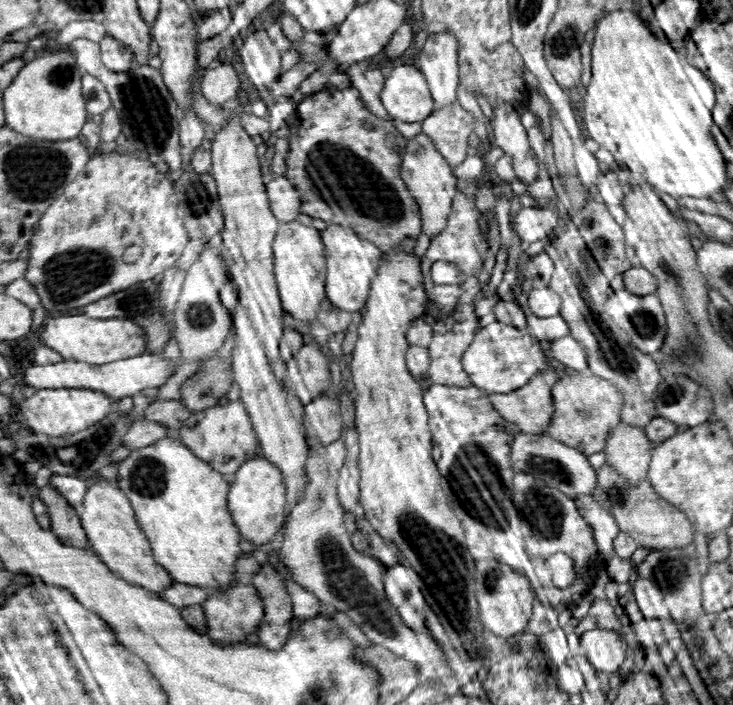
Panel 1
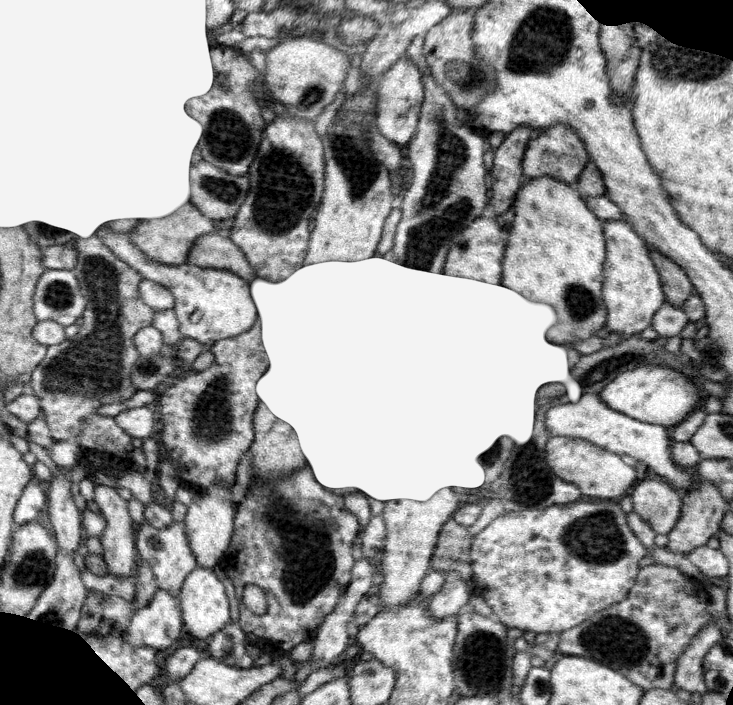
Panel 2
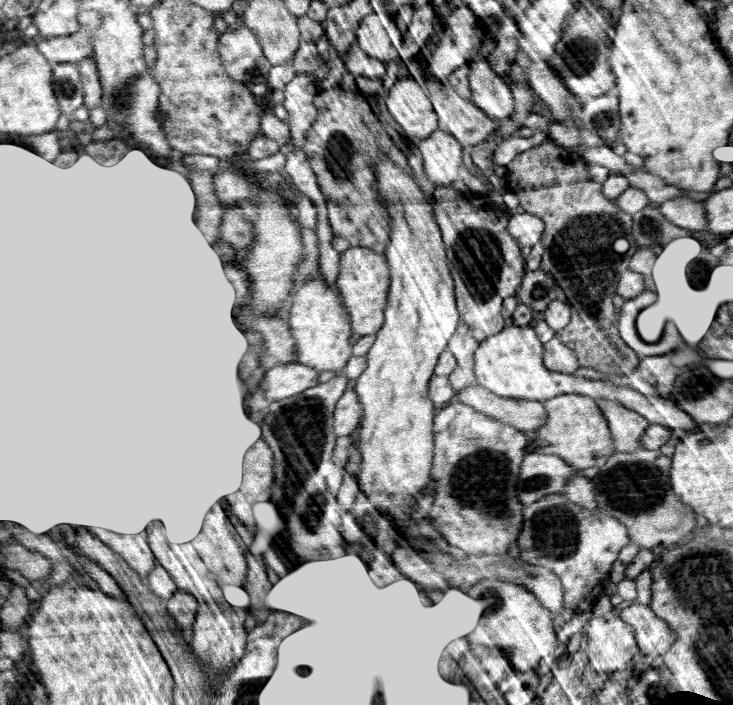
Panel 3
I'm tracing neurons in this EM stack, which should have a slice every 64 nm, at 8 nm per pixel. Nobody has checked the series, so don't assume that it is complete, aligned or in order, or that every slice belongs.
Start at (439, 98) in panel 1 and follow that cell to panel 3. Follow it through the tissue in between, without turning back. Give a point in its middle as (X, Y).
(460, 39)

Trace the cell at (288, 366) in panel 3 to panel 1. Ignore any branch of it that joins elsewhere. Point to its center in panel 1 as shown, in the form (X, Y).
(308, 373)

